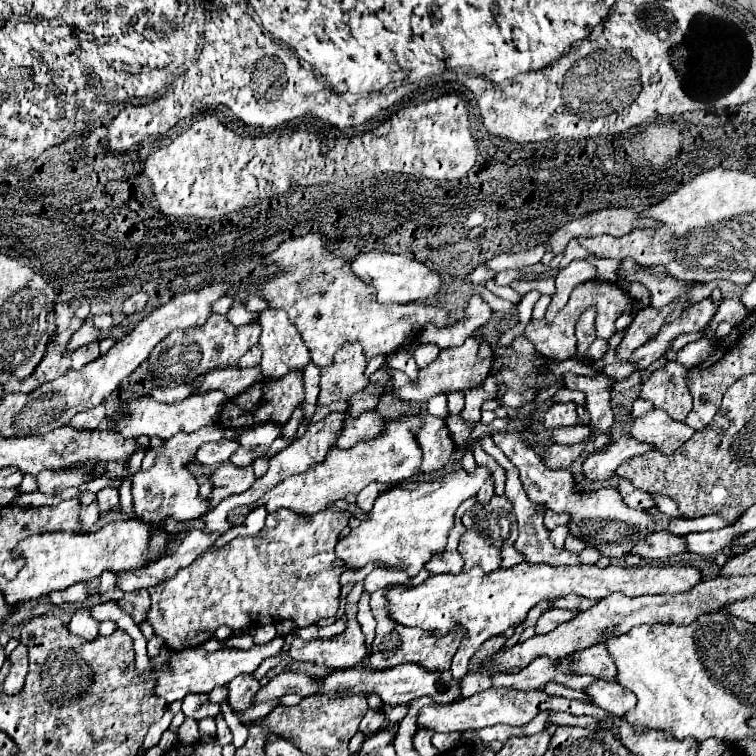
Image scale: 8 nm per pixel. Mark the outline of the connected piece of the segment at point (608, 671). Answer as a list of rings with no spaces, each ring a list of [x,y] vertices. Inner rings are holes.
[[[595,644],[587,650],[579,650],[573,654],[573,672],[577,674],[593,674],[607,682],[617,682],[615,662],[605,644]]]

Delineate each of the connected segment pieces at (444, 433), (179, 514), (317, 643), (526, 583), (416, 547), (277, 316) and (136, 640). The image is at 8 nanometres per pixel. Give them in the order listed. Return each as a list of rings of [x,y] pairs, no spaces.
[[[427,414],[427,422],[423,422],[423,430],[419,430],[419,446],[423,450],[421,472],[429,476],[443,474],[445,464],[449,462],[449,456],[455,450],[455,444],[441,418]]]
[[[215,424],[215,426],[205,426],[201,430],[195,430],[191,434],[177,434],[165,442],[165,450],[157,456],[155,464],[147,472],[137,472],[133,474],[133,498],[135,498],[135,514],[139,520],[145,524],[151,524],[151,538],[149,538],[149,554],[155,556],[165,550],[169,544],[169,534],[165,532],[165,522],[167,520],[177,520],[177,522],[187,522],[193,520],[201,514],[207,512],[209,508],[209,498],[199,496],[199,484],[197,478],[185,468],[187,460],[199,450],[201,444],[219,440],[225,436],[225,426]]]
[[[357,582],[351,592],[347,594],[345,598],[345,618],[347,618],[347,628],[343,634],[337,634],[335,638],[329,638],[329,640],[311,640],[311,642],[305,642],[301,640],[299,636],[293,638],[291,642],[291,650],[289,650],[289,656],[293,660],[299,660],[299,662],[313,662],[317,666],[325,666],[325,668],[331,668],[331,670],[347,670],[347,668],[355,668],[363,662],[363,658],[367,656],[367,646],[365,646],[365,634],[361,630],[361,624],[357,622],[357,600],[363,592],[363,586]]]
[[[517,564],[513,568],[501,568],[495,572],[483,572],[479,568],[469,568],[459,574],[437,574],[429,576],[423,584],[407,588],[399,586],[387,592],[391,602],[391,618],[403,626],[419,626],[423,630],[435,632],[437,636],[447,634],[457,622],[467,628],[467,642],[463,642],[461,650],[455,654],[451,664],[451,674],[455,682],[459,682],[467,674],[469,658],[479,650],[479,646],[497,634],[503,634],[509,626],[519,626],[527,612],[547,600],[553,604],[561,596],[577,594],[585,598],[605,598],[613,592],[623,592],[625,596],[641,596],[641,594],[677,594],[689,592],[703,580],[701,572],[693,566],[607,566],[599,568],[595,564],[579,564],[579,566],[531,566]]]
[[[479,466],[473,476],[461,468],[431,482],[415,482],[411,490],[395,486],[379,494],[373,510],[361,524],[337,542],[335,556],[341,562],[341,570],[359,570],[367,564],[379,564],[383,568],[403,570],[409,576],[419,574],[423,562],[427,562],[427,554],[443,552],[459,504],[475,496],[489,476],[491,470],[483,466]]]
[[[263,310],[259,316],[261,338],[259,346],[263,348],[261,370],[267,380],[281,380],[291,370],[303,372],[309,364],[309,350],[303,346],[299,332],[293,322],[287,318],[285,310]]]
[[[105,602],[105,604],[95,604],[89,608],[91,616],[95,616],[95,620],[113,620],[117,622],[117,626],[121,630],[125,630],[131,638],[133,638],[133,650],[135,650],[135,668],[137,672],[147,678],[151,676],[155,680],[155,694],[165,698],[167,702],[175,702],[175,700],[183,700],[185,694],[189,692],[195,692],[195,694],[207,694],[211,692],[215,686],[225,686],[229,684],[235,676],[239,674],[251,674],[259,668],[259,664],[269,658],[269,656],[275,656],[279,654],[281,646],[283,646],[283,638],[277,636],[273,638],[269,644],[263,644],[263,646],[253,646],[251,650],[239,650],[239,648],[223,648],[223,650],[217,650],[217,652],[207,652],[203,650],[201,646],[197,648],[191,648],[191,650],[181,650],[181,652],[175,652],[169,662],[167,662],[167,668],[155,668],[155,664],[151,662],[151,658],[147,656],[147,640],[143,638],[139,626],[135,626],[135,622],[131,622],[131,618],[127,618],[127,614],[123,614],[123,610],[119,610],[119,606],[115,602]]]

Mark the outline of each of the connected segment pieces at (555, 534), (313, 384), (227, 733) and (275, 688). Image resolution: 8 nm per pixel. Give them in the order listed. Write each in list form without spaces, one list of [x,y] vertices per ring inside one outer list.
[[[557,526],[549,532],[549,536],[551,536],[551,542],[555,548],[563,548],[563,542],[569,536],[569,530],[567,530],[567,526]]]
[[[313,362],[309,364],[307,372],[303,372],[303,382],[305,382],[303,408],[305,408],[305,422],[307,422],[315,412],[315,402],[319,396],[319,368]]]
[[[217,714],[217,716],[215,716],[215,722],[217,722],[217,732],[215,732],[215,740],[217,740],[217,742],[219,742],[221,746],[229,744],[229,742],[231,742],[231,730],[229,730],[229,726],[225,724],[223,716],[221,716],[221,714]]]
[[[281,672],[275,678],[269,680],[269,684],[261,686],[259,692],[255,694],[253,702],[267,702],[267,700],[275,700],[283,694],[299,694],[299,696],[309,696],[315,694],[315,678],[307,676],[307,674],[295,674],[295,672]]]

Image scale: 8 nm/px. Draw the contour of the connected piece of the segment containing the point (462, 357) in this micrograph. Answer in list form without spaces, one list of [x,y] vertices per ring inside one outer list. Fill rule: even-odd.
[[[477,334],[475,336],[469,336],[465,340],[463,346],[457,346],[457,348],[443,348],[437,356],[435,362],[431,362],[429,366],[421,368],[419,370],[419,378],[413,382],[409,380],[401,370],[393,370],[393,380],[391,380],[391,390],[389,394],[397,400],[405,400],[405,402],[421,402],[425,404],[431,396],[437,396],[437,394],[449,394],[449,392],[467,392],[475,386],[481,386],[483,380],[487,378],[489,370],[491,370],[491,364],[493,364],[493,358],[479,358],[477,356],[477,350],[479,350],[479,340],[477,340]]]

